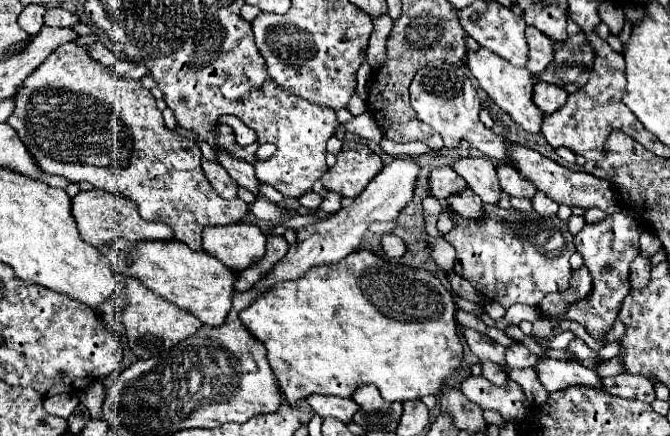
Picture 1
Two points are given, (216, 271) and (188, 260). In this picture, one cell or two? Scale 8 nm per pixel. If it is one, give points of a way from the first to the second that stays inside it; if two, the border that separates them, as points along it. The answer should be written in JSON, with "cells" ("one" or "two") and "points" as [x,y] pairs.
{"cells":"one","points":[[202,264]]}

